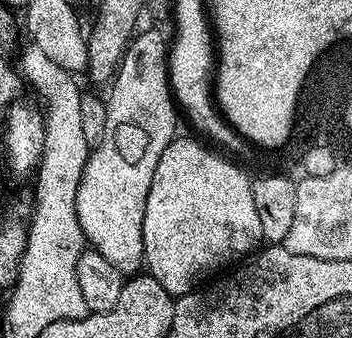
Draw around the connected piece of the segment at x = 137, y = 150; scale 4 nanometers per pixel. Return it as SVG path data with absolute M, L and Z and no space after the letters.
M156 30L139 31L138 36L133 37L128 43L128 50L124 54L124 58L120 61L120 69L116 72L116 77L110 83L108 96L106 95L106 128L101 136L101 142L94 147L88 155L88 163L84 169L84 177L80 179L80 187L76 193L76 211L78 212L78 220L84 229L84 237L96 249L97 252L110 264L114 264L114 268L118 268L120 273L125 276L132 276L141 269L144 260L144 241L142 240L142 220L144 219L144 201L150 192L150 184L154 176L154 168L158 164L158 160L162 156L162 152L177 137L176 131L176 114L178 118L178 107L174 101L172 88L168 80L168 55L170 53L169 43L164 42L164 38Z

